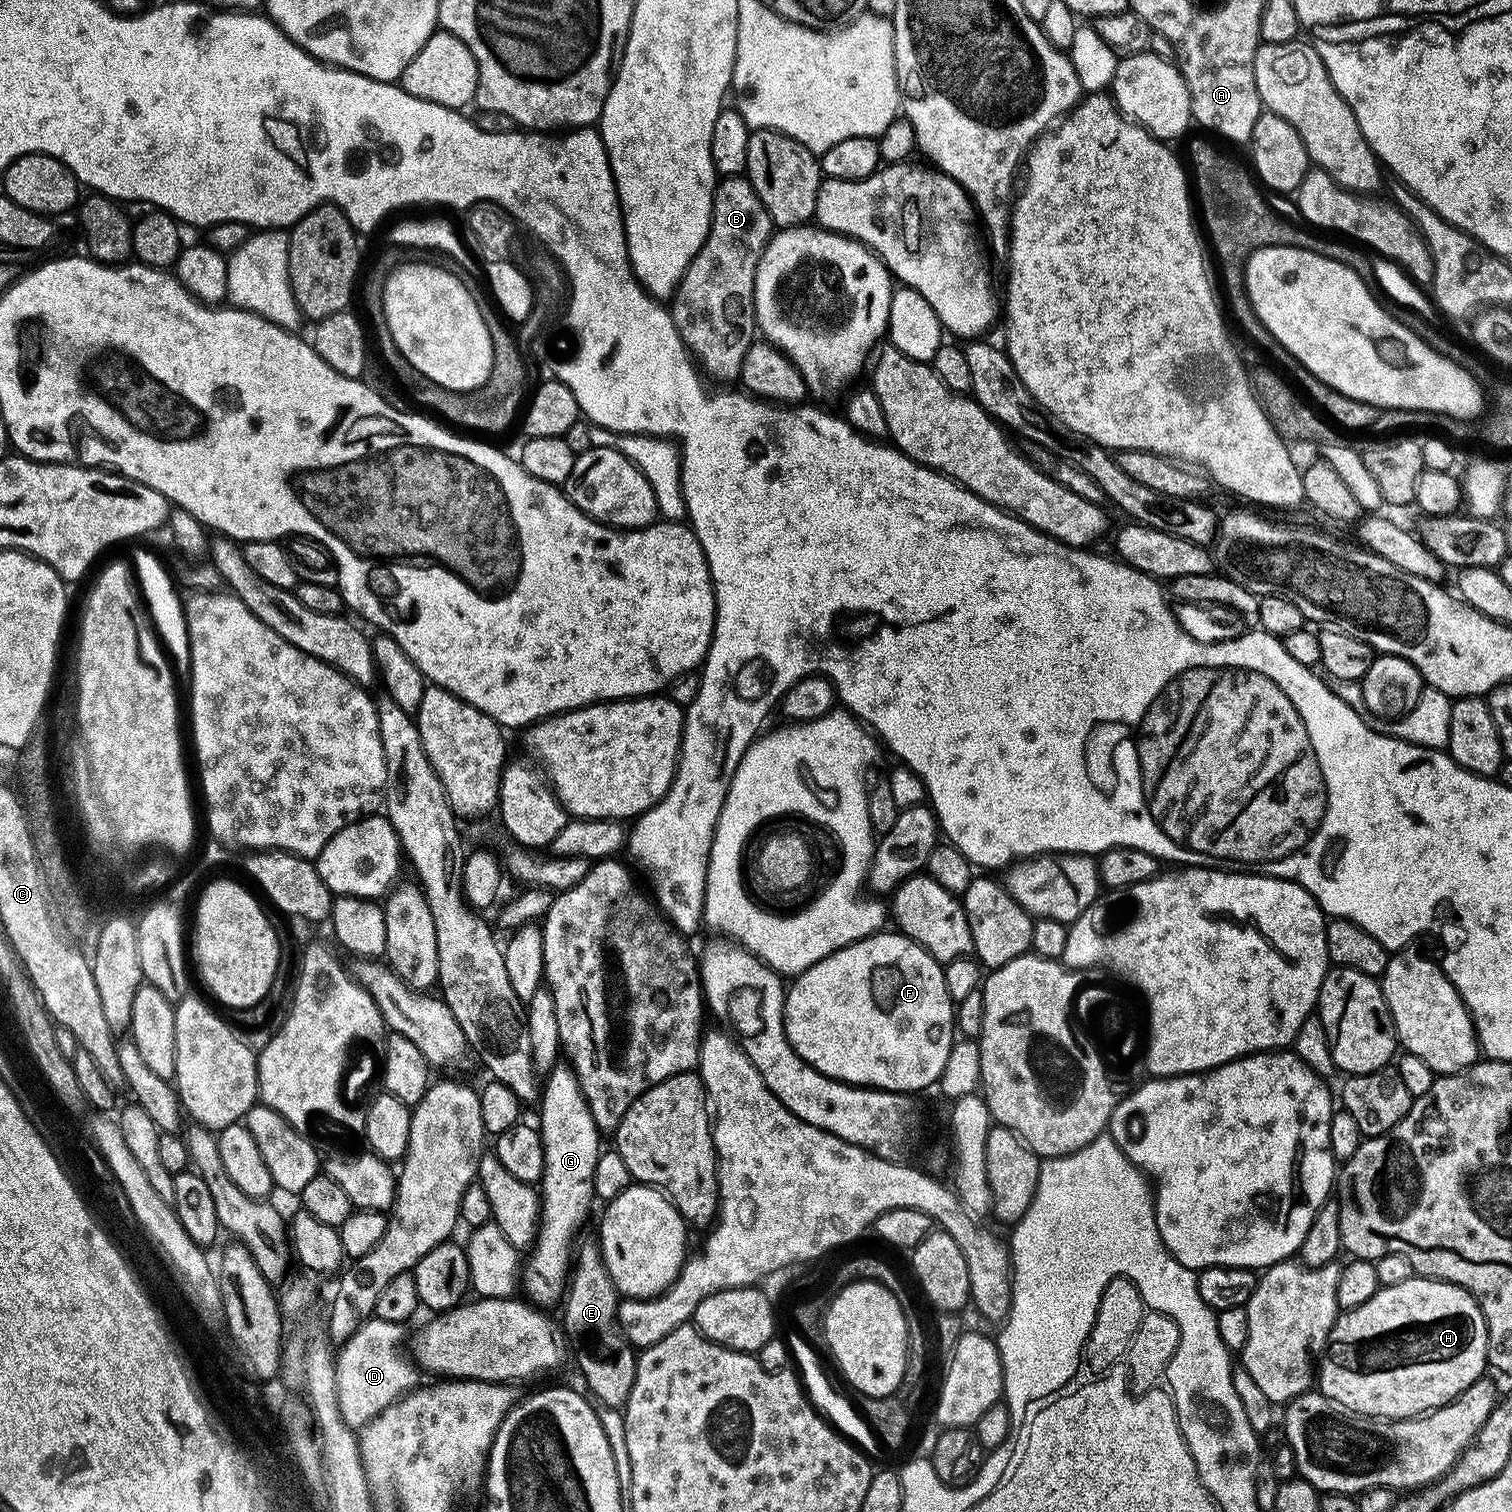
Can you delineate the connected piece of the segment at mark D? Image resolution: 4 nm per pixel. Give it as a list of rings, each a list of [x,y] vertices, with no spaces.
[[[373,1318],[366,1321],[339,1349],[335,1357],[338,1406],[349,1428],[360,1430],[363,1424],[364,1427],[371,1425],[372,1419],[379,1412],[390,1407],[417,1383],[417,1369],[406,1352],[404,1357],[404,1352],[400,1349],[404,1330],[404,1324]]]

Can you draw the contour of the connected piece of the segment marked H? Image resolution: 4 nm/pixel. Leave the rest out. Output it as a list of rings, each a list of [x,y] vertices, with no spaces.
[[[1420,1274],[1413,1275],[1412,1279],[1406,1282],[1398,1282],[1398,1286],[1379,1288],[1374,1298],[1362,1302],[1362,1306],[1341,1311],[1330,1330],[1330,1338],[1318,1361],[1318,1391],[1323,1396],[1338,1402],[1343,1408],[1348,1409],[1349,1412],[1355,1412],[1358,1416],[1382,1420],[1405,1420],[1411,1416],[1422,1416],[1425,1412],[1433,1412],[1434,1409],[1449,1404],[1450,1401],[1462,1395],[1474,1381],[1485,1375],[1488,1368],[1488,1355],[1486,1354],[1488,1327],[1482,1318],[1480,1305],[1467,1290],[1459,1288],[1457,1284],[1448,1284],[1445,1280],[1435,1278],[1427,1279],[1423,1280]]]

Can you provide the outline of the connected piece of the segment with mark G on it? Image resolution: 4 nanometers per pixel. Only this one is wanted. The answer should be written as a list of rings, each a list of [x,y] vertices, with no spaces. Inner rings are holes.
[[[560,1062],[547,1076],[548,1081],[545,1084],[543,1081],[542,1095],[538,1100],[538,1131],[540,1141],[544,1143],[544,1172],[538,1181],[540,1222],[536,1239],[522,1264],[523,1295],[544,1310],[555,1304],[557,1307],[565,1295],[574,1259],[574,1241],[581,1235],[580,1227],[587,1222],[588,1211],[596,1196],[594,1166],[598,1166],[602,1151],[602,1133],[590,1114],[575,1072],[567,1063]]]

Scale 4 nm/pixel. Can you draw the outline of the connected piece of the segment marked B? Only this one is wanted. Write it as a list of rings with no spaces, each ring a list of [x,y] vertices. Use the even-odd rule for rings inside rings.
[[[747,175],[726,176],[717,183],[708,237],[687,261],[684,275],[674,288],[676,297],[670,303],[676,333],[709,381],[735,381],[742,370],[746,350],[750,350],[757,335],[752,287],[760,256],[773,231],[772,218]]]

